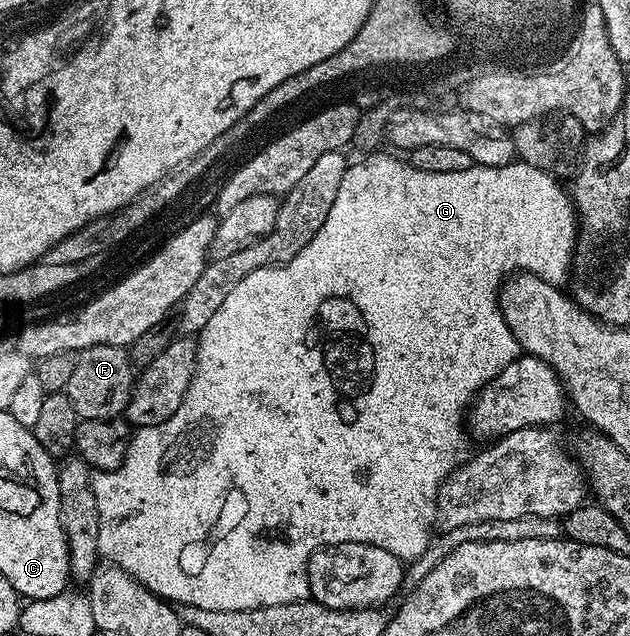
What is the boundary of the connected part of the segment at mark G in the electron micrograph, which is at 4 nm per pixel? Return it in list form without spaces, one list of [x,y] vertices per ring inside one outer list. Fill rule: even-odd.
[[[373,154],[368,158],[361,158],[358,164],[353,162],[348,165],[343,174],[342,185],[337,191],[335,202],[331,206],[331,210],[324,213],[323,219],[325,221],[318,226],[317,233],[309,241],[306,239],[296,249],[296,251],[298,250],[297,253],[294,251],[284,262],[274,263],[268,268],[251,270],[251,274],[247,274],[247,278],[243,278],[243,282],[239,282],[235,286],[235,290],[231,290],[231,294],[227,294],[227,298],[223,298],[223,306],[219,306],[219,310],[215,310],[215,314],[211,314],[207,326],[203,326],[203,330],[196,337],[197,358],[193,361],[193,377],[187,386],[187,392],[183,394],[183,402],[179,406],[179,410],[175,410],[175,414],[171,414],[171,418],[167,418],[167,422],[159,422],[159,426],[136,429],[126,443],[125,456],[120,464],[108,470],[97,470],[92,473],[95,502],[101,507],[102,517],[105,517],[101,521],[97,536],[141,536],[141,544],[145,544],[145,556],[153,556],[153,584],[157,584],[157,588],[161,588],[160,597],[169,600],[173,598],[176,601],[174,603],[197,605],[205,610],[255,610],[257,607],[308,601],[311,596],[309,591],[309,556],[318,548],[346,544],[347,542],[359,542],[360,544],[379,546],[383,550],[395,554],[398,560],[411,562],[420,556],[430,544],[431,535],[429,536],[429,528],[425,525],[425,503],[428,500],[430,503],[436,497],[438,488],[444,483],[446,477],[463,460],[461,451],[465,448],[466,432],[463,427],[463,417],[467,412],[467,403],[474,397],[475,393],[492,382],[498,374],[507,370],[507,366],[511,366],[511,362],[515,362],[523,352],[521,345],[518,344],[512,331],[508,328],[499,305],[497,287],[501,284],[501,275],[507,272],[513,260],[530,260],[533,263],[540,263],[543,258],[549,258],[553,255],[559,258],[558,263],[560,265],[568,265],[571,260],[571,252],[568,247],[564,247],[564,244],[572,245],[574,243],[577,224],[575,210],[571,205],[568,193],[557,188],[555,182],[557,180],[552,175],[533,165],[510,162],[502,164],[499,168],[474,166],[467,170],[439,173],[417,168],[412,162],[405,161],[404,164],[403,161],[396,160],[393,156],[381,155]],[[161,576],[169,576],[169,584],[165,584],[165,580],[161,580]]]

